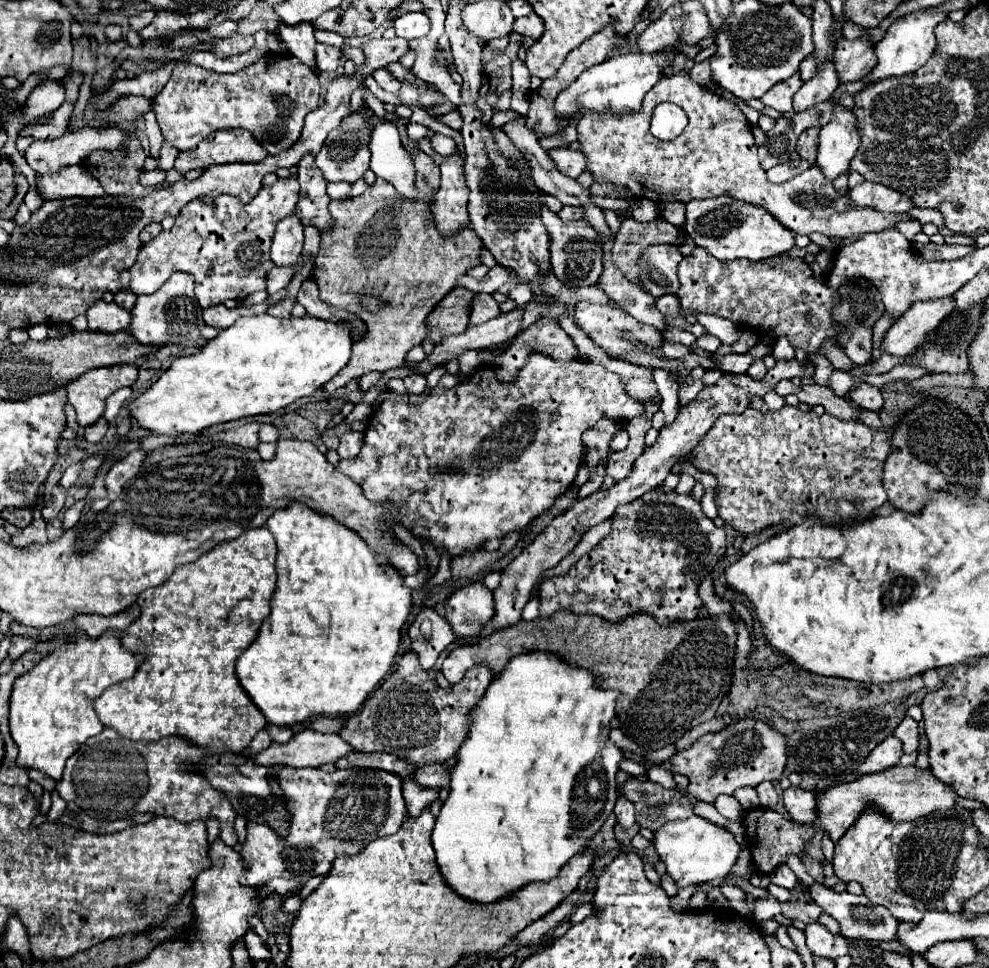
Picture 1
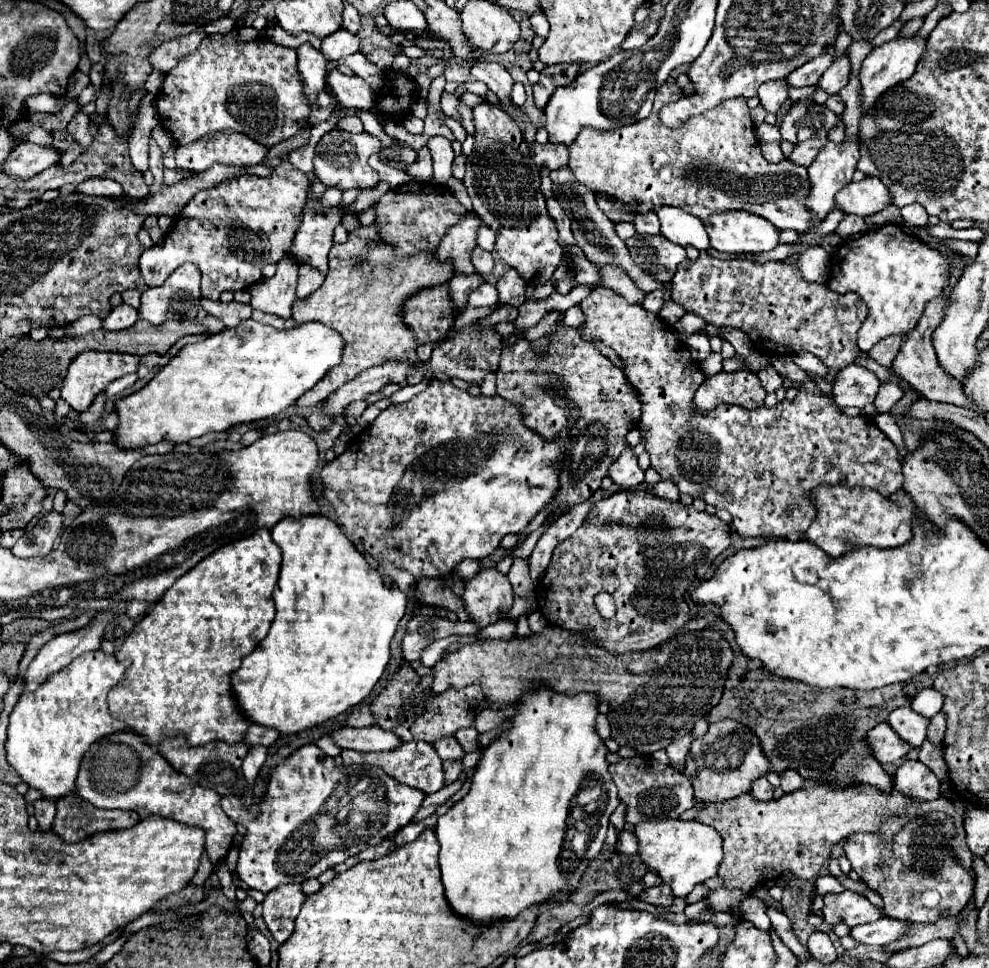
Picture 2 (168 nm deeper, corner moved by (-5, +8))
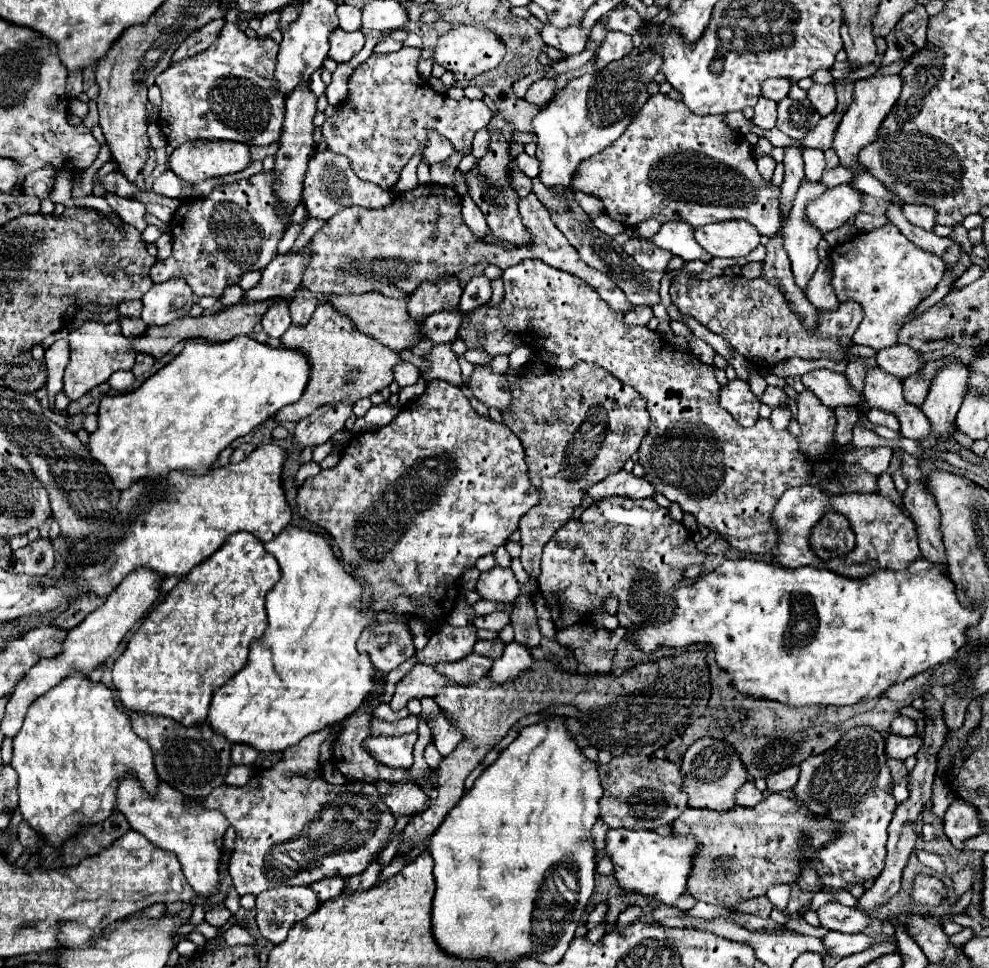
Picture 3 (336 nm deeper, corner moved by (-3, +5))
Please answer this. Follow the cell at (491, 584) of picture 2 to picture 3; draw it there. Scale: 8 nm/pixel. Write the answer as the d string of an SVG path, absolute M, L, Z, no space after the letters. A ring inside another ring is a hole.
M495 566L489 572L483 572L475 586L481 600L493 600L501 604L509 604L519 596L519 584L513 576L511 568Z

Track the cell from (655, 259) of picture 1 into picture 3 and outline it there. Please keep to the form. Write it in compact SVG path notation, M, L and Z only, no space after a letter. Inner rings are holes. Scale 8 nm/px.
M631 238L623 244L623 250L627 250L629 256L643 268L643 270L667 270L669 260L673 258L671 252L665 252L663 248L655 248L655 244L649 244L649 240Z

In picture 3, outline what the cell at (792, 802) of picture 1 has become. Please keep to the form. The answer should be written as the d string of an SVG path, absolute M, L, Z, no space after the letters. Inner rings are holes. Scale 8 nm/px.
M791 766L777 774L767 776L767 786L771 792L787 792L797 784L797 776L799 776L799 766Z

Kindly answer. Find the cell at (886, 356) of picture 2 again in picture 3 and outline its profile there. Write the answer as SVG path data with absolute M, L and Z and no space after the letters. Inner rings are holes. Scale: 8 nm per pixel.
M869 356L869 358L855 358L851 360L851 364L847 364L847 378L849 382L857 388L857 390L863 390L863 380L867 376L867 370L869 368L875 368L877 366L877 358L875 356Z

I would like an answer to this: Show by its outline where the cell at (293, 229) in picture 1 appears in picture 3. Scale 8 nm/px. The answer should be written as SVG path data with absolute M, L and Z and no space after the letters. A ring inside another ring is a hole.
M273 298L271 306L263 314L263 330L271 338L281 338L281 334L289 328L291 324L291 314L289 314L289 302L285 298Z

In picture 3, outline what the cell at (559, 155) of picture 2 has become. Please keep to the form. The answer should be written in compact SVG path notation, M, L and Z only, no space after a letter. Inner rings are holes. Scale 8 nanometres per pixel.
M521 152L517 156L517 166L519 170L523 170L529 178L537 178L539 176L539 158L537 156L529 156L527 152Z

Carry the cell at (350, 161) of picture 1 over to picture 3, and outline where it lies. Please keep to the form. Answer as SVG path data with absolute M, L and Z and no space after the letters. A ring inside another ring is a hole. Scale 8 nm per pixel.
M319 150L311 156L309 160L309 168L305 174L305 182L303 182L303 202L307 206L307 214L311 218L331 218L335 212L339 212L339 208L345 206L363 206L363 208L385 208L389 202L393 200L393 194L389 190L383 190L371 182L359 180L351 168L351 162L347 156Z

